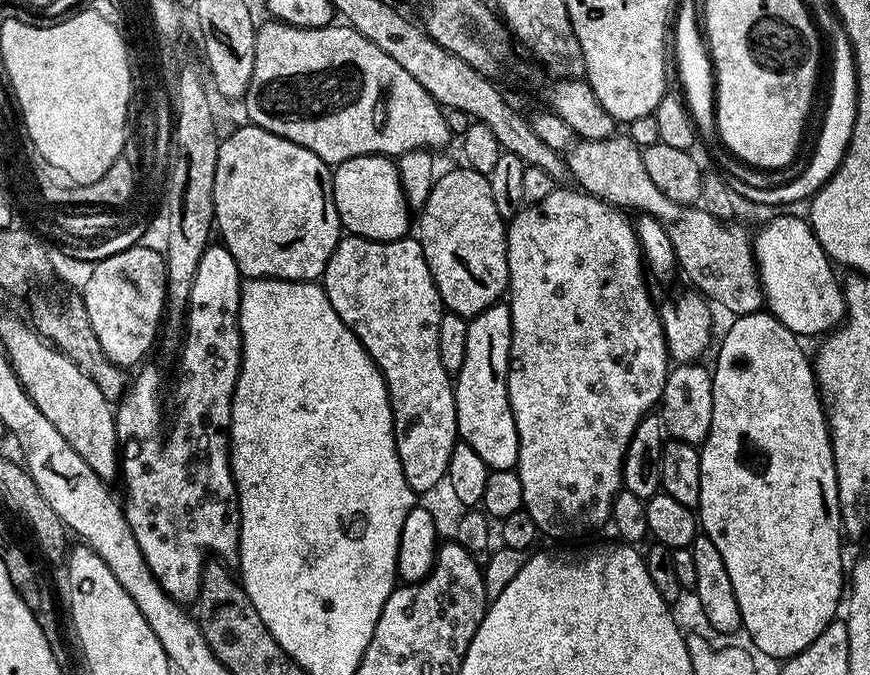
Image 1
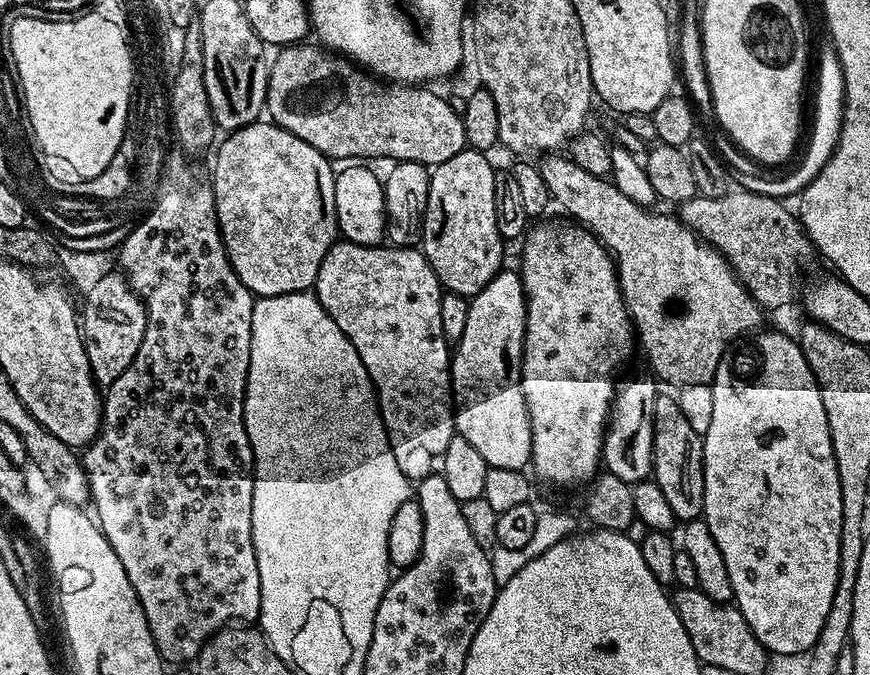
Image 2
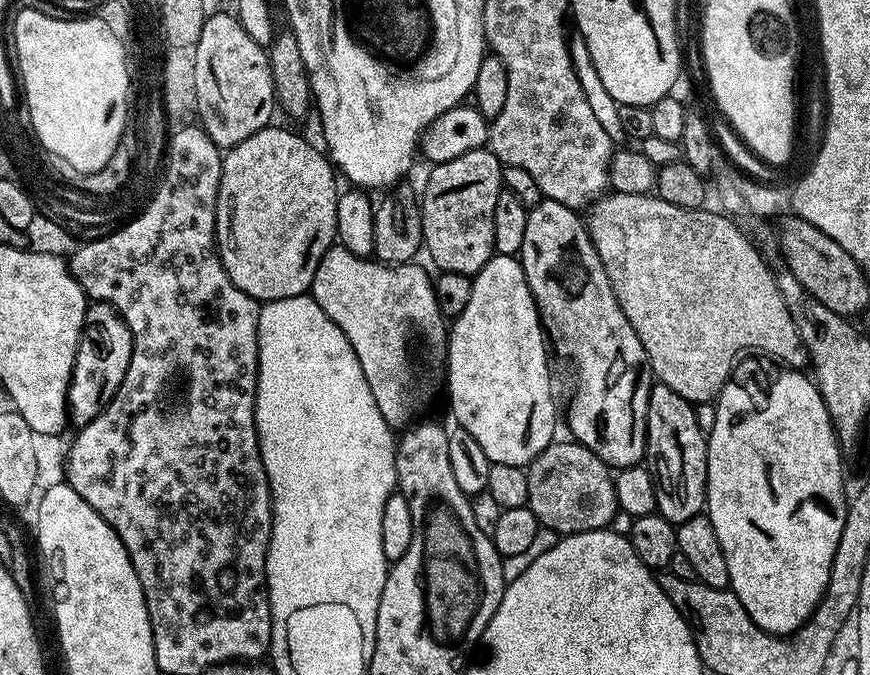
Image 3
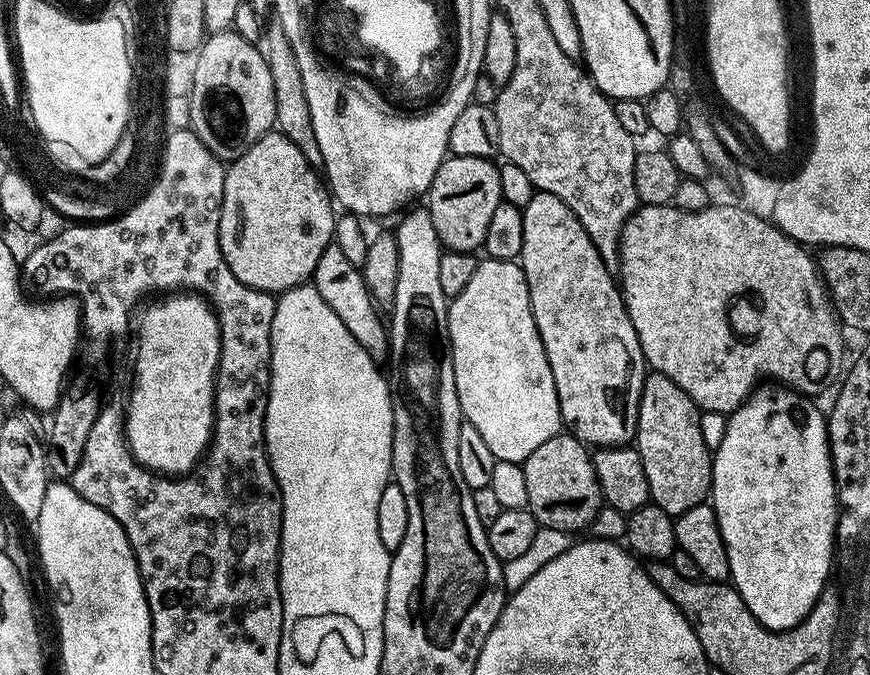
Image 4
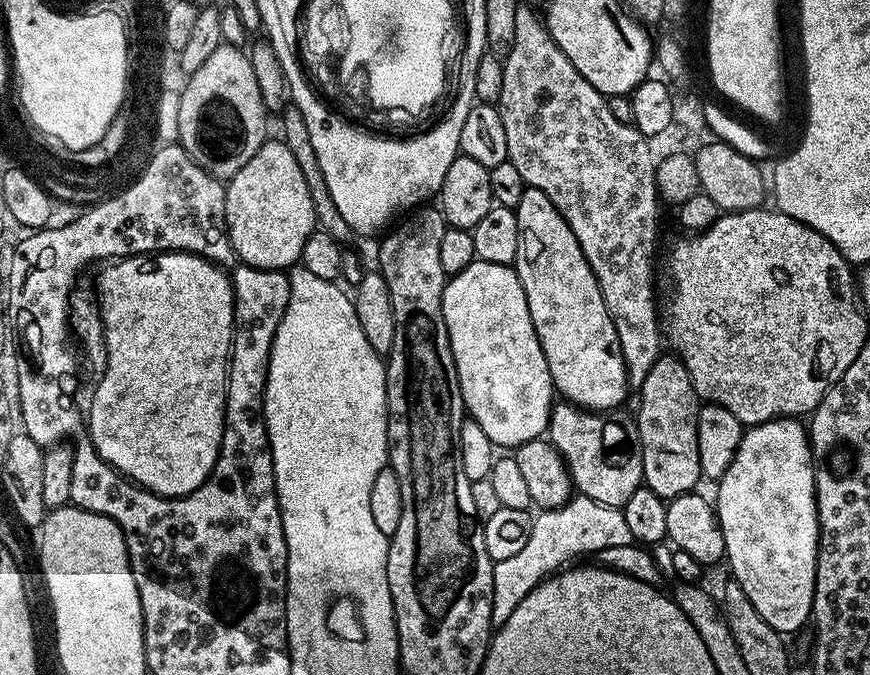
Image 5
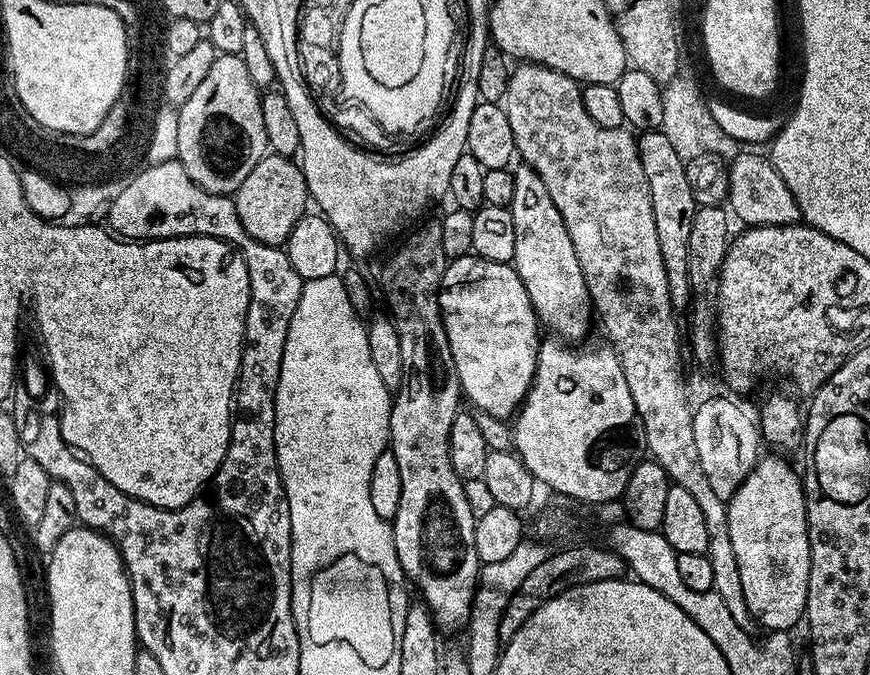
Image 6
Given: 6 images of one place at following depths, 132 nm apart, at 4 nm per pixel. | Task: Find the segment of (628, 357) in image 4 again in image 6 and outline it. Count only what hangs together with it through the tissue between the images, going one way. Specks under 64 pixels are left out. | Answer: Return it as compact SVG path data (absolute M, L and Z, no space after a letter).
M525 167L523 171L525 178L532 184L524 184L524 176L518 170L512 172L512 177L514 178L514 198L512 199L510 209L514 224L514 254L511 263L515 267L518 278L522 278L522 286L526 286L526 294L530 294L530 302L534 306L539 323L545 329L548 327L553 332L549 333L561 341L572 342L568 340L580 340L591 330L592 324L594 328L594 309L592 306L592 296L588 293L588 287L586 286L586 278L582 274L582 266L578 266L578 254L574 254L574 242L570 242L570 230L566 230L566 222L562 222L562 214L558 214L558 206L554 205L550 198L550 190L546 190L546 182L542 182L542 178L538 178L538 174L533 168Z

